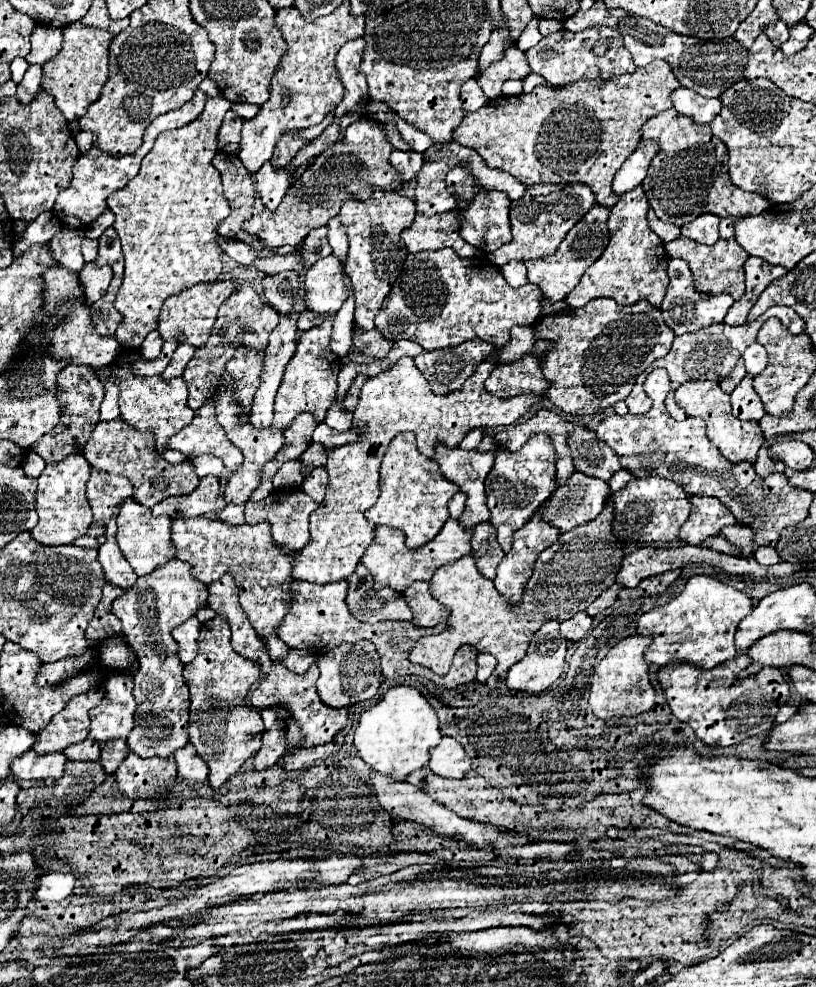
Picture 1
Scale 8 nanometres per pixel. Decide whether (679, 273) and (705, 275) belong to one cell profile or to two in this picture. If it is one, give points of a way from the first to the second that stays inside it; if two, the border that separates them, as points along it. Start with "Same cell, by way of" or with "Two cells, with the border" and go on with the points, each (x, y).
Two cells, with the border (671, 258), (682, 258), (682, 260), (688, 262), (691, 273), (694, 274), (695, 285), (699, 291), (715, 295), (726, 293), (735, 301)

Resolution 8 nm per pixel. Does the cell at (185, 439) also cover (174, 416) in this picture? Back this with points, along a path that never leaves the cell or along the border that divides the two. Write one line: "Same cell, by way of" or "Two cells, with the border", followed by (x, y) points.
Two cells, with the border (187, 459), (185, 454), (172, 450), (167, 443), (174, 434), (177, 434), (192, 423), (195, 411)

